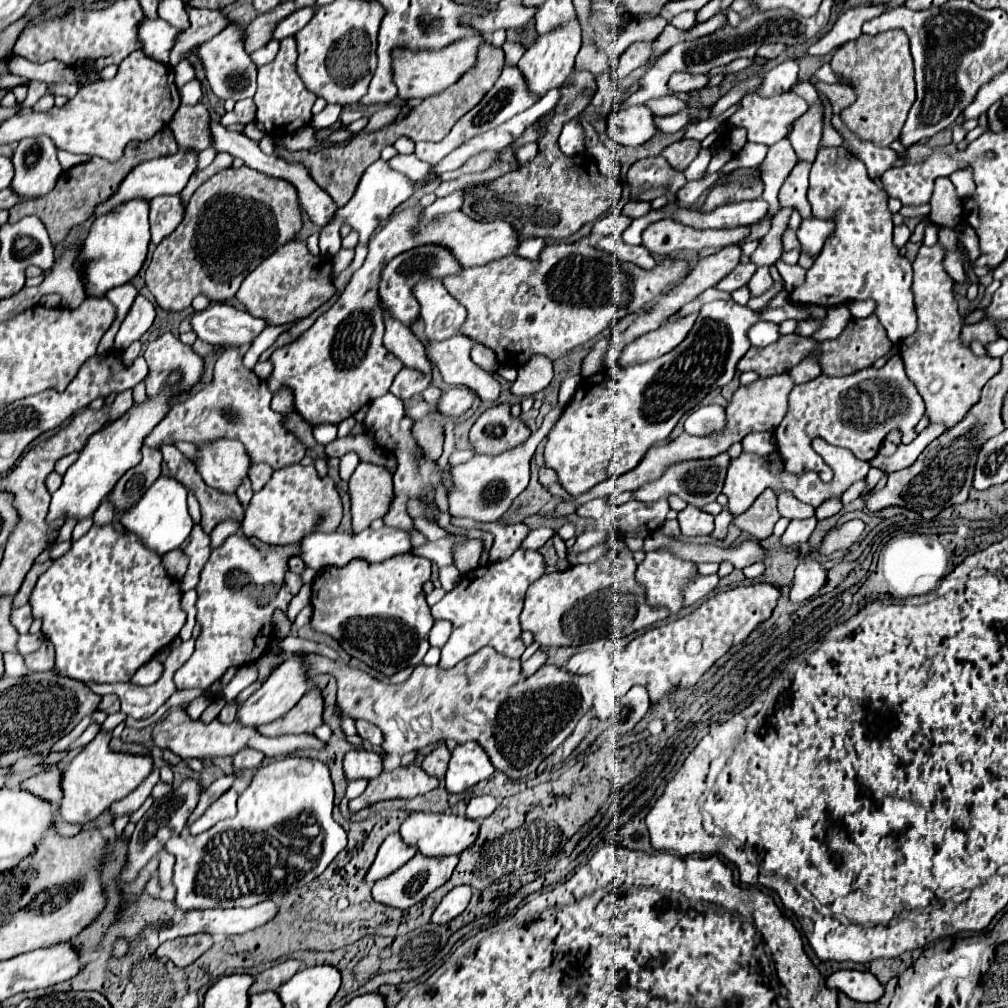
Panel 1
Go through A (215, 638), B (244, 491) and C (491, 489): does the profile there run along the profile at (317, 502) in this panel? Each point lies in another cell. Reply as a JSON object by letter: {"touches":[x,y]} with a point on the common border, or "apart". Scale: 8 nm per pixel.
{"A":{"touches":[287,544]},"B":{"touches":[250,501]},"C":"apart"}

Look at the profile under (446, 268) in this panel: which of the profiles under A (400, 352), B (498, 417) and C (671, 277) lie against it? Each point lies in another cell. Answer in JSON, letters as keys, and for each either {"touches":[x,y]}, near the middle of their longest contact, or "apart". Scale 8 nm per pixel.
{"A":{"touches":[395,318]},"B":"apart","C":{"touches":[453,274]}}

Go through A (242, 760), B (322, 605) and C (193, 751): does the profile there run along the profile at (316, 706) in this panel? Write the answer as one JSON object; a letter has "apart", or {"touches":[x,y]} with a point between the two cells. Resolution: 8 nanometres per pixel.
{"A":"apart","B":"apart","C":{"touches":[282,735]}}

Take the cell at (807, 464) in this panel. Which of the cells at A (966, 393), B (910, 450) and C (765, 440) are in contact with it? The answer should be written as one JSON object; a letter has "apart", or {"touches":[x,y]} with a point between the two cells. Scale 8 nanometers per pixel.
{"A":{"touches":[911,380]},"B":{"touches":[910,441]},"C":{"touches":[775,440]}}

